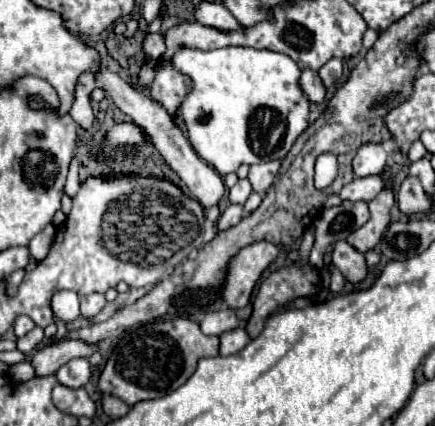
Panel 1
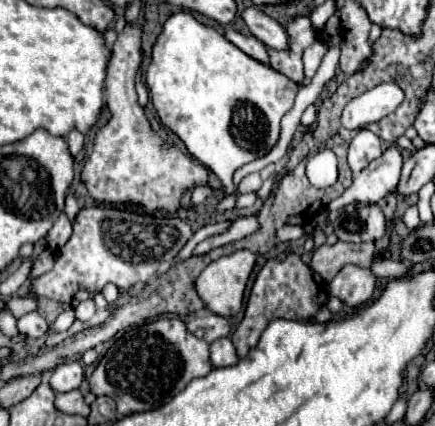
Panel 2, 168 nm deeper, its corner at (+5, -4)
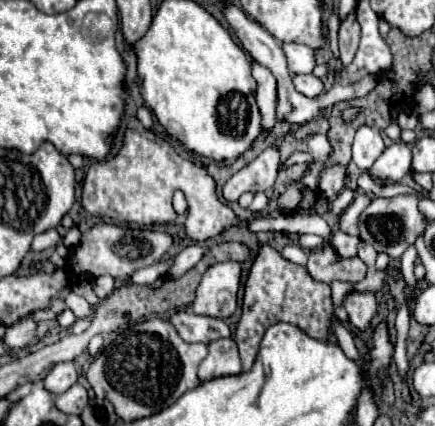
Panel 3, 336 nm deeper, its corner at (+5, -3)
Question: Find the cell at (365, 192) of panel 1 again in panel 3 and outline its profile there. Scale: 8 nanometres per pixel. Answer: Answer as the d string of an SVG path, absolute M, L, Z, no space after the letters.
M393 142L385 148L369 172L381 180L399 182L411 170L411 158L411 148L405 142Z

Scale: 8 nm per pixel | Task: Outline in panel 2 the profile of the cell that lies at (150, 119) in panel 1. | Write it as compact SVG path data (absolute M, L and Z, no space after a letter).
M71 129L71 133L65 137L69 143L69 151L71 155L77 155L83 149L83 133L79 133L77 129Z

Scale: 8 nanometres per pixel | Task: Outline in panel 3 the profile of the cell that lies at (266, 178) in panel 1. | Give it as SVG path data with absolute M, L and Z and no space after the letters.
M269 146L263 150L249 166L233 174L223 186L223 198L227 202L237 202L243 192L261 192L269 190L277 180L279 168L279 148Z

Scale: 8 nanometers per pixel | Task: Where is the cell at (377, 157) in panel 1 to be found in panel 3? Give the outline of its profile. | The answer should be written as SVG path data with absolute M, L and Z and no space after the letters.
M361 126L357 130L355 140L353 140L353 162L363 172L373 166L373 162L381 156L383 150L385 150L385 142L383 142L383 136L377 128Z

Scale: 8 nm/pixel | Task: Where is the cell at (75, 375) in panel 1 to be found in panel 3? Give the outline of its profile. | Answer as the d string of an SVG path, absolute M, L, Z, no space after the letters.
M63 362L63 364L53 366L43 382L45 382L45 388L51 394L63 394L67 388L71 388L77 382L75 364L73 362Z

